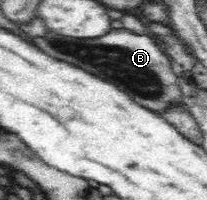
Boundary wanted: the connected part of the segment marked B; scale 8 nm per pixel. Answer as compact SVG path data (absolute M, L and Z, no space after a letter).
M125 28L110 29L109 33L95 39L77 39L47 31L43 37L29 37L47 55L77 65L95 77L117 85L139 105L161 114L173 101L182 103L177 76L171 70L170 57L152 36L137 35Z

